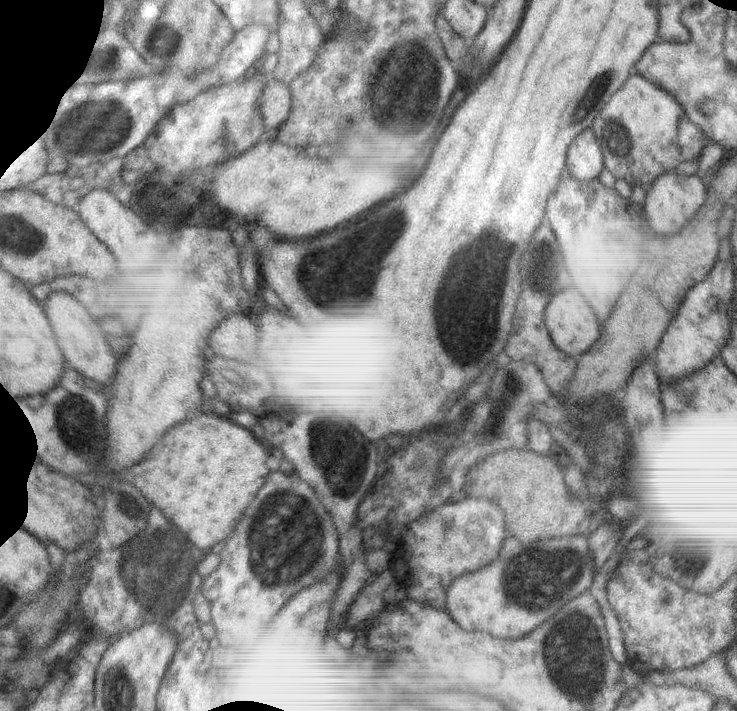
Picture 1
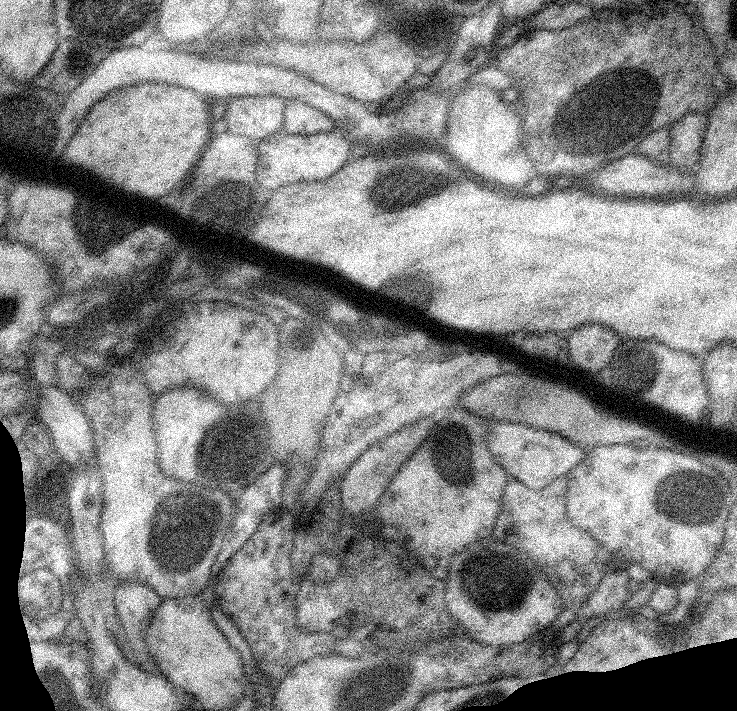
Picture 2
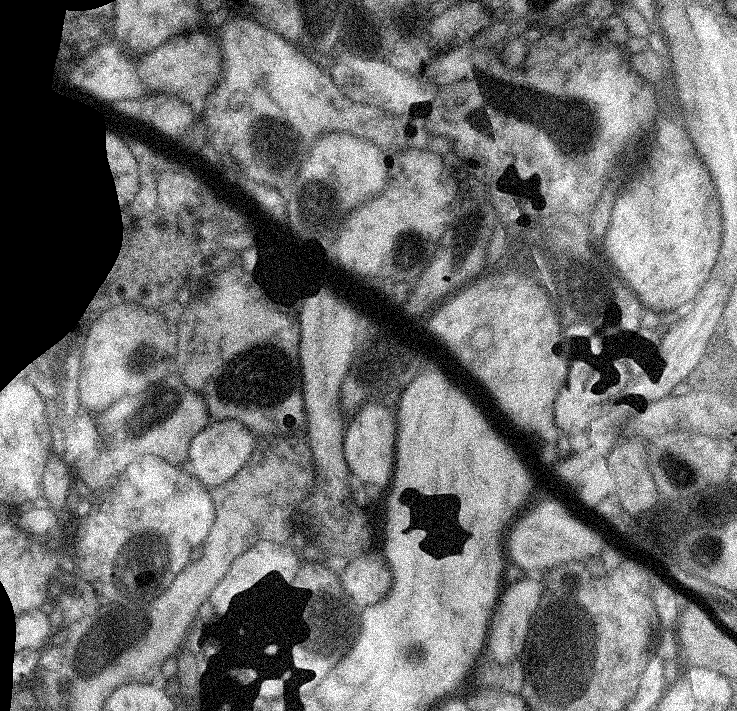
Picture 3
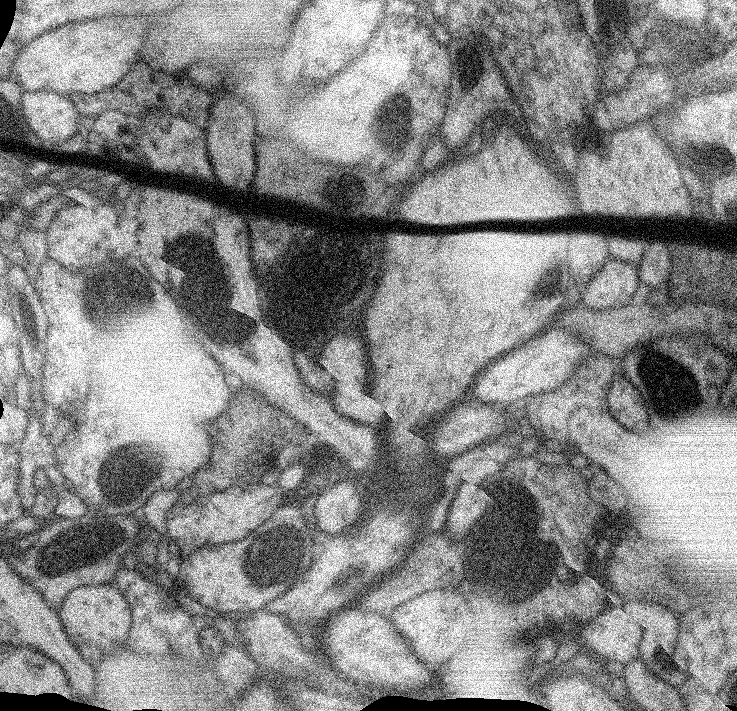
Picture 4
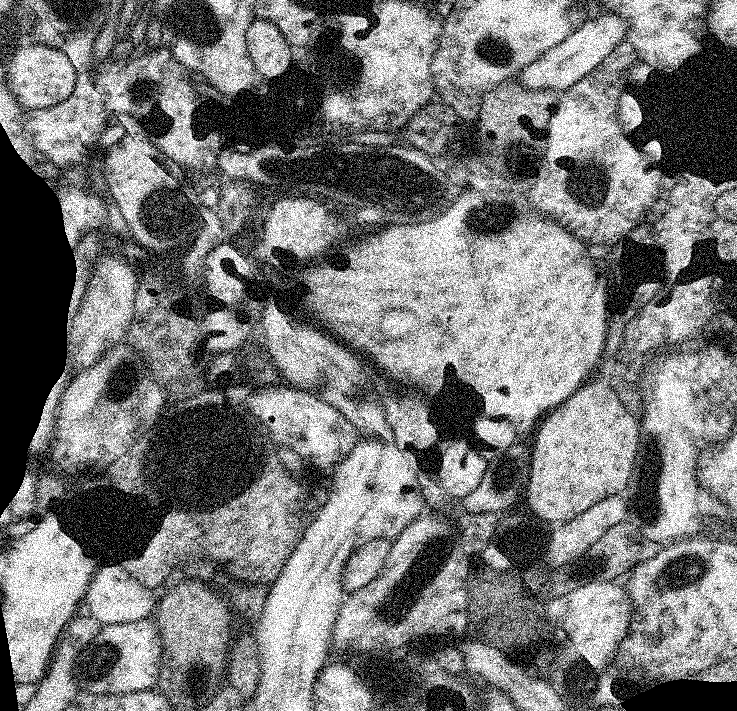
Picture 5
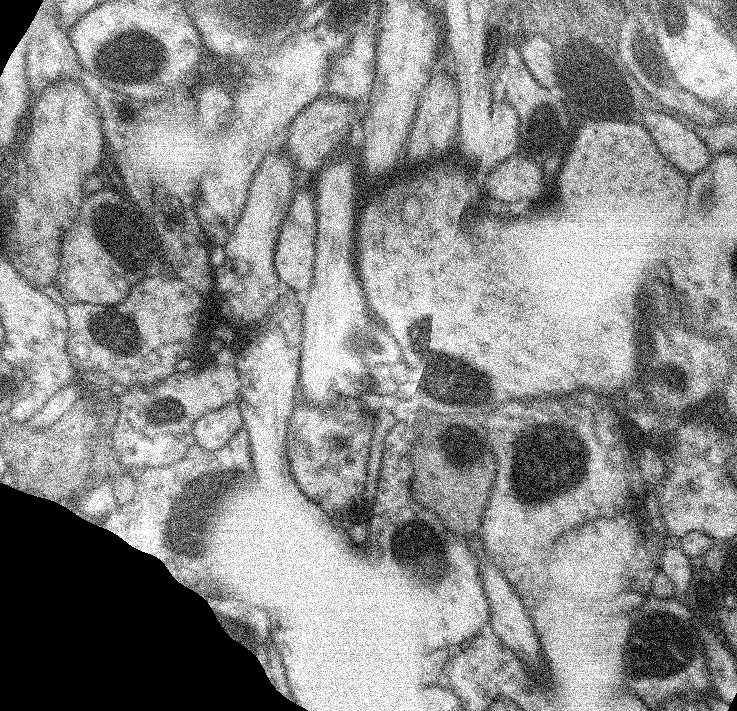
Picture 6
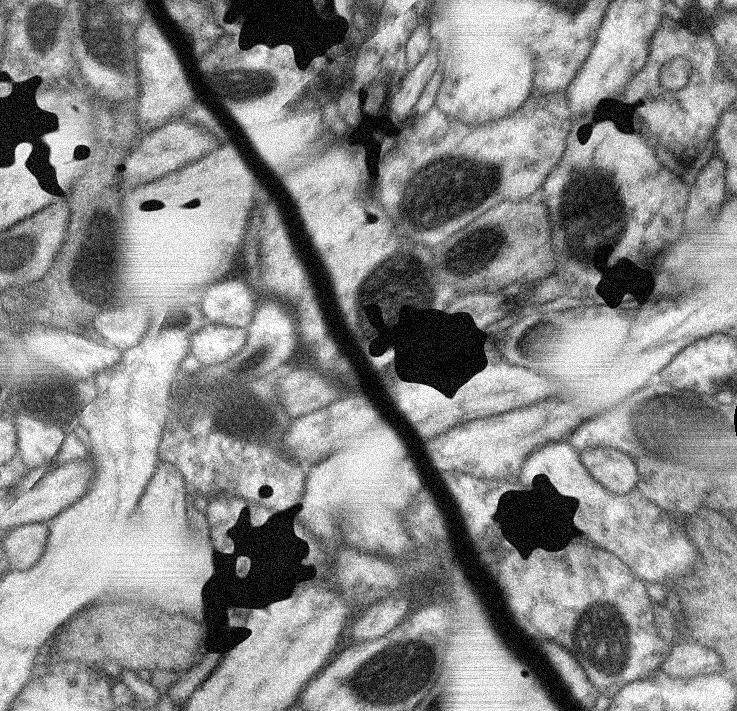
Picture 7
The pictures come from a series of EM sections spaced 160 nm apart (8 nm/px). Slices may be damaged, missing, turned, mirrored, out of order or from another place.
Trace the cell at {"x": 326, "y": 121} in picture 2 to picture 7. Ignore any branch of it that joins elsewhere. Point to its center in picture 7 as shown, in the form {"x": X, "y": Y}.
{"x": 221, "y": 341}

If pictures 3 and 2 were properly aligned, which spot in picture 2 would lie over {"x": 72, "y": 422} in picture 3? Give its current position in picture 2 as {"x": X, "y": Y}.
{"x": 565, "y": 617}

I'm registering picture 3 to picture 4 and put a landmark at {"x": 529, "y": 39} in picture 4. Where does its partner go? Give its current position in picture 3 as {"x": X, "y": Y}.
{"x": 542, "y": 113}

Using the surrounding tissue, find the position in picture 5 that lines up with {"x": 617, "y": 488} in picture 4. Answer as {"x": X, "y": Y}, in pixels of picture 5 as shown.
{"x": 277, "y": 579}

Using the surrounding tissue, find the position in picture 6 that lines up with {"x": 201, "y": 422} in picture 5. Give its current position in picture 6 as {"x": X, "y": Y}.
{"x": 235, "y": 34}

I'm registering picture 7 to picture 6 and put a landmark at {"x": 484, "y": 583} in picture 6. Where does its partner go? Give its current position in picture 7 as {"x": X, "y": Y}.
{"x": 570, "y": 162}

